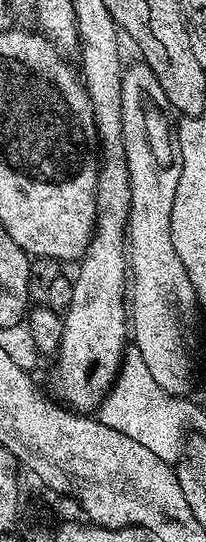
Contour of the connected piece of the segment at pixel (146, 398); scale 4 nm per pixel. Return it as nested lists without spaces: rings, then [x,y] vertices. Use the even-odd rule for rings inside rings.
[[[134,345],[129,346],[108,396],[100,403],[98,418],[110,425],[110,429],[118,429],[118,433],[126,433],[126,437],[139,441],[145,449],[154,453],[154,457],[175,464],[184,454],[188,433],[184,429],[184,411],[168,411],[168,407],[164,407],[164,399],[160,399],[162,391],[150,369],[144,367],[142,353]]]

